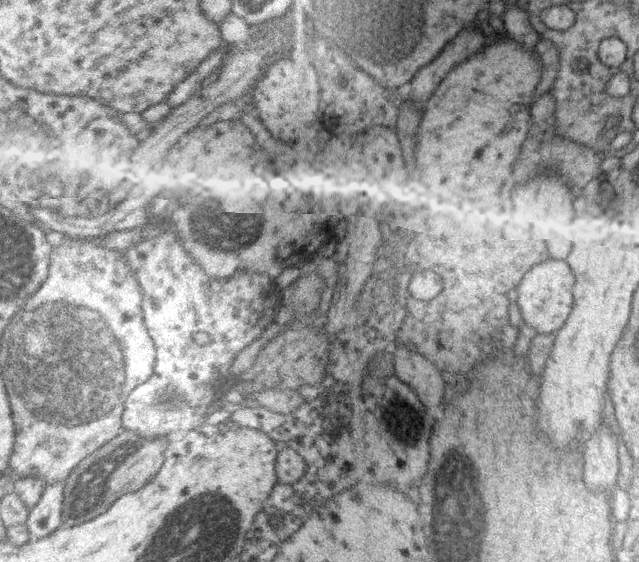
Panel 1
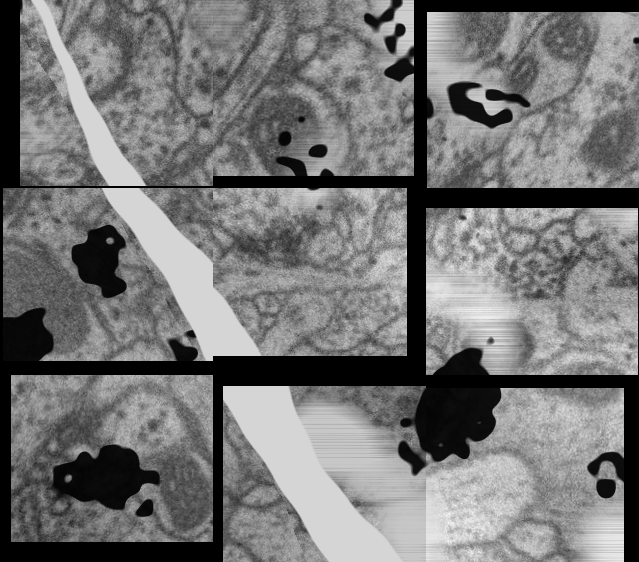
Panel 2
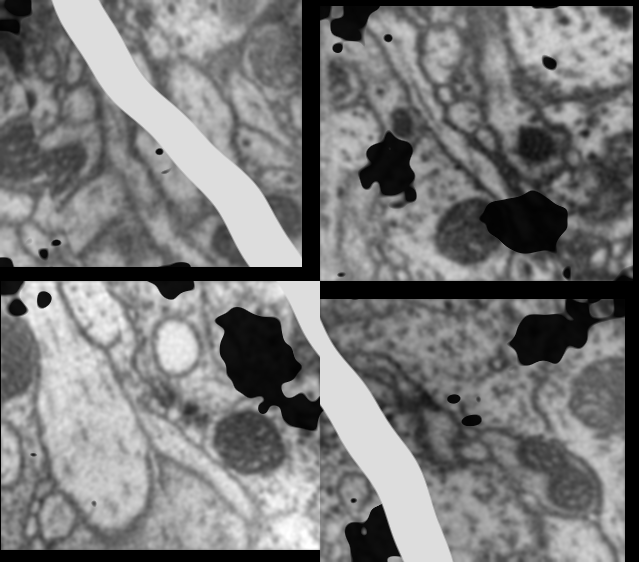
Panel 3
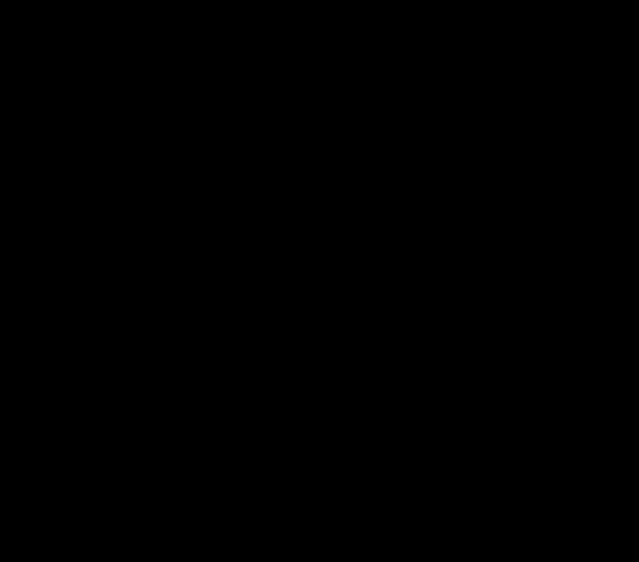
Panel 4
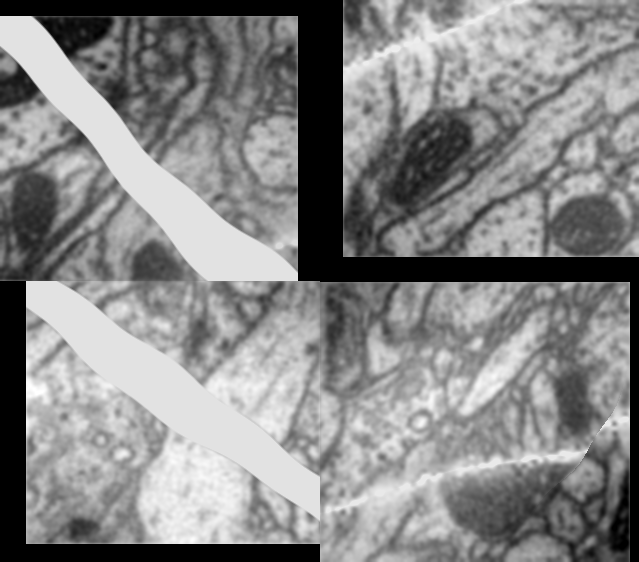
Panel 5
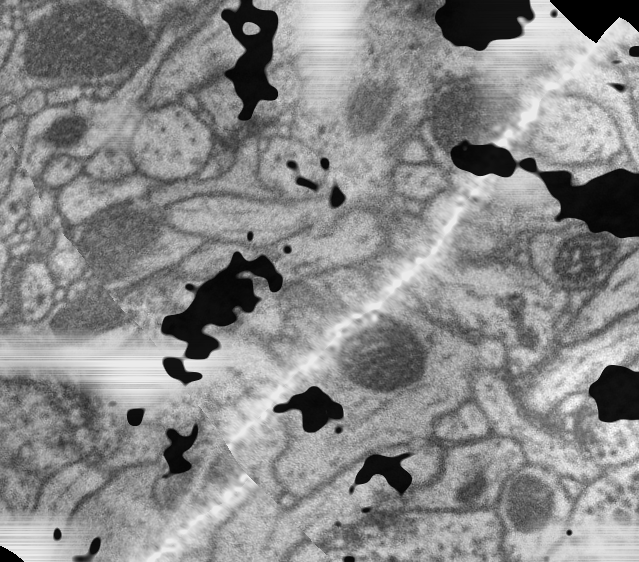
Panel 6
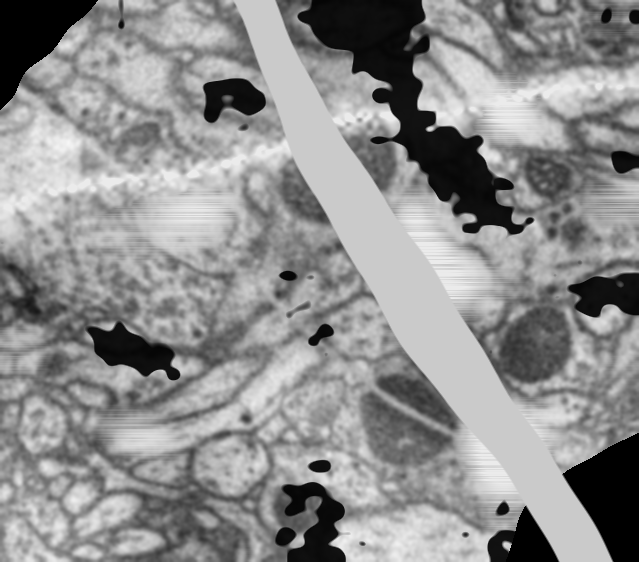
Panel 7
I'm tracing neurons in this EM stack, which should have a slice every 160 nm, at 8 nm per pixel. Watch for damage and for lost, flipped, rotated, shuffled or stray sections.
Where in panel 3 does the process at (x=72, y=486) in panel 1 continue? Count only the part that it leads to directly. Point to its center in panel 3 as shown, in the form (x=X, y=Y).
(x=538, y=465)

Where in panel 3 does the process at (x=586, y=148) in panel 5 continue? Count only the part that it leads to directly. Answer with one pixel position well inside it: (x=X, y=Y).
(x=354, y=490)

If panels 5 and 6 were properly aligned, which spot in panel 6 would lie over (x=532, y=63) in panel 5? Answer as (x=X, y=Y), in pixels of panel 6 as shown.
(x=469, y=279)

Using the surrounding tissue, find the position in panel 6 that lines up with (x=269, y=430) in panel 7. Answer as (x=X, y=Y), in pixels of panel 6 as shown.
(x=226, y=160)

